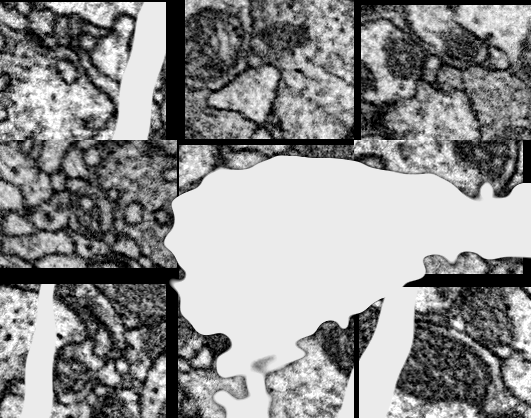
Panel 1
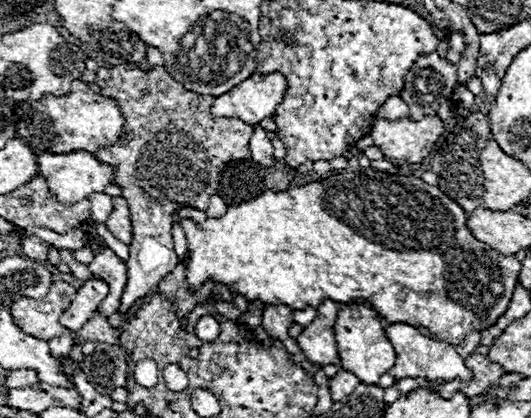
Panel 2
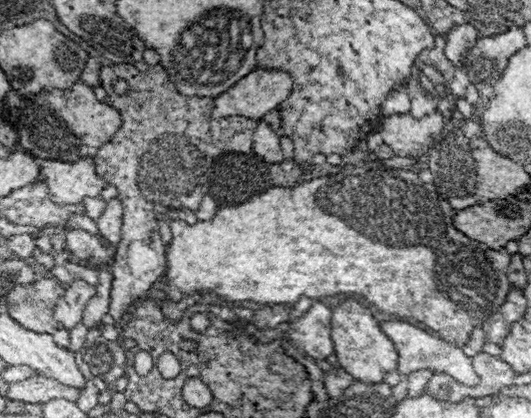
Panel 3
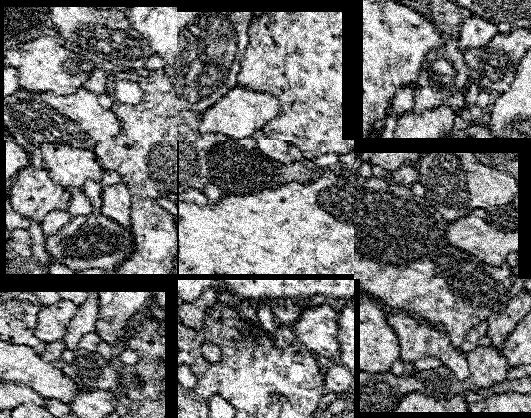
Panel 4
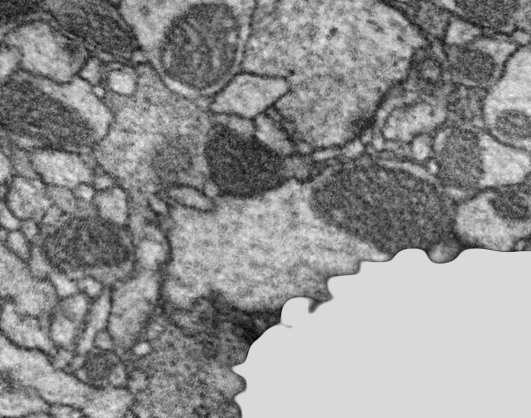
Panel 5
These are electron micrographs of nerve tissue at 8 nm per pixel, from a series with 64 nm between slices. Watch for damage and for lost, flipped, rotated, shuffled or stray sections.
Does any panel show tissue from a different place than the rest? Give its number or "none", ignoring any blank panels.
none

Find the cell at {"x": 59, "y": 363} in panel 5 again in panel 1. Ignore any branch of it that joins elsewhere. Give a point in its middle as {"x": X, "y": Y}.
{"x": 75, "y": 168}

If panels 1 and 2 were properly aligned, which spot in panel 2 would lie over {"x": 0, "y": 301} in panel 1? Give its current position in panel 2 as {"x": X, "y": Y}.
{"x": 371, "y": 17}

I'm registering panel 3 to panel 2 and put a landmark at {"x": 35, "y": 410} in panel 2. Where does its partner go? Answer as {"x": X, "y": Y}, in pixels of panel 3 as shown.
{"x": 42, "y": 403}

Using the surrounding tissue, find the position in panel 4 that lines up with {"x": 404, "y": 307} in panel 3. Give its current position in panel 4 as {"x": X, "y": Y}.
{"x": 416, "y": 302}

